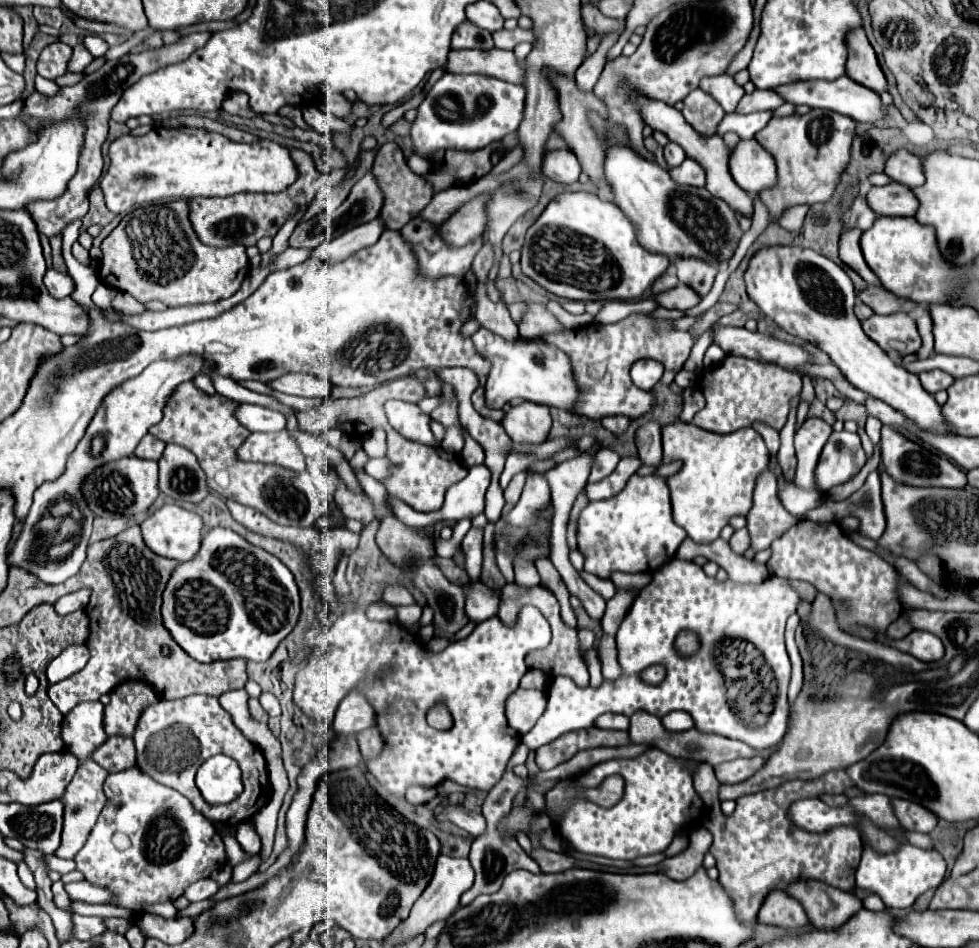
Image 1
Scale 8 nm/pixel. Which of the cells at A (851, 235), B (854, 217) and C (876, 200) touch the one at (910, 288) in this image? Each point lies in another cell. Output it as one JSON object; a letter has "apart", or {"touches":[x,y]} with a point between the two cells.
{"A":{"touches":[866,262]},"B":{"touches":[872,224]},"C":{"touches":[897,215]}}

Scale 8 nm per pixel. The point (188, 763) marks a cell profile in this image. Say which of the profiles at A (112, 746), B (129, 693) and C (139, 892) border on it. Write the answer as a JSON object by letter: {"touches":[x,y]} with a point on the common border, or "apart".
{"A":{"touches":[135,750]},"B":{"touches":[141,715]},"C":{"touches":[175,790]}}

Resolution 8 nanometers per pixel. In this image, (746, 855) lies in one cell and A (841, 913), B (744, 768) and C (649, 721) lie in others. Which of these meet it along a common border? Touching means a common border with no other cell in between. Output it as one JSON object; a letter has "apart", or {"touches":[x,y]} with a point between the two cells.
{"A":{"touches":[820,881]},"B":{"touches":[716,776]},"C":{"touches":[706,763]}}

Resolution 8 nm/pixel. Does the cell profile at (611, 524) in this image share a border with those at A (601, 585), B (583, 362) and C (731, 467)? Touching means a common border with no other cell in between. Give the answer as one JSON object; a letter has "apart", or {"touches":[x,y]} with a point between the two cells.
{"A":{"touches":[595,574]},"B":"apart","C":{"touches":[671,509]}}

